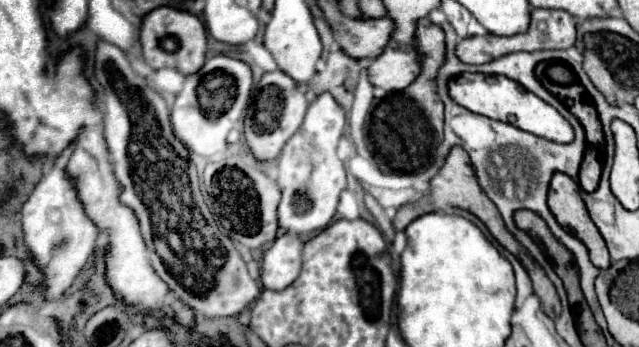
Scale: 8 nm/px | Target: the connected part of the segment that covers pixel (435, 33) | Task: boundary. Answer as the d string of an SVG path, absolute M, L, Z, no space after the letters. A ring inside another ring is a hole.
M420 18L414 32L414 42L420 52L420 74L416 80L404 88L402 92L392 92L382 100L374 100L370 110L370 124L368 124L368 138L376 156L376 162L382 172L422 172L432 162L432 152L442 140L442 124L444 124L444 104L436 96L436 72L440 64L444 64L444 32L440 26L432 24L428 18Z

